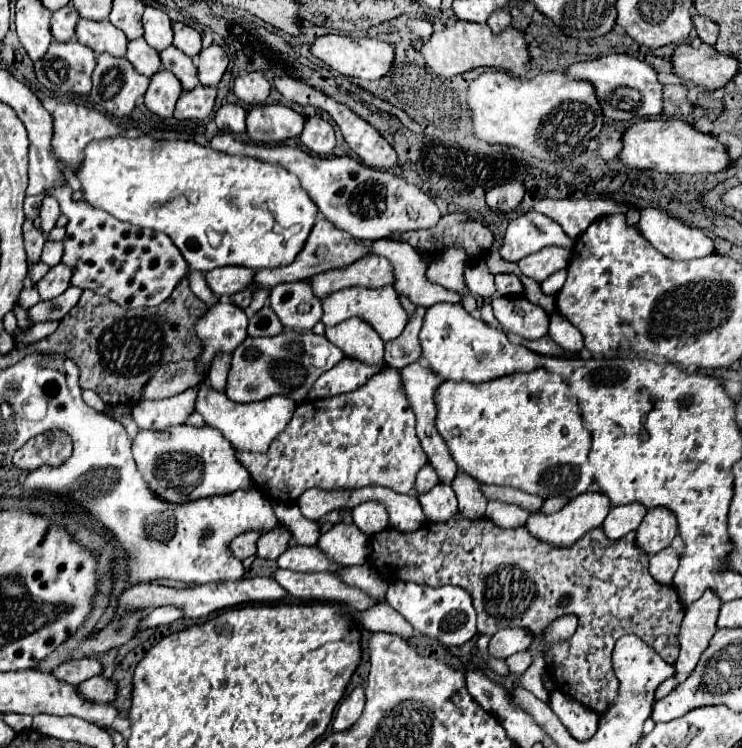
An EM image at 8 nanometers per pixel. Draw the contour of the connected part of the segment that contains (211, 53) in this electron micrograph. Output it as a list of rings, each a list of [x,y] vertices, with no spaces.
[[[211,45],[203,49],[195,59],[193,59],[197,71],[199,71],[199,81],[201,85],[207,87],[217,87],[225,69],[227,69],[227,53],[219,45]]]

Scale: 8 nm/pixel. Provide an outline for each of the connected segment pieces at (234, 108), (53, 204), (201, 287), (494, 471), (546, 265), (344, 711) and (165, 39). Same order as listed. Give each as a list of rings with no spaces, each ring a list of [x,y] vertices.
[[[225,103],[215,113],[215,123],[219,131],[227,133],[245,133],[245,109],[237,103]]]
[[[45,197],[43,203],[41,203],[41,213],[39,213],[41,231],[43,231],[43,233],[49,233],[49,231],[55,227],[55,221],[57,221],[59,215],[61,215],[59,203],[57,203],[53,197]]]
[[[191,271],[189,273],[189,287],[191,287],[191,291],[203,301],[203,303],[207,303],[207,305],[213,305],[219,297],[207,287],[207,283],[205,283],[205,275],[201,273],[201,271]]]
[[[507,375],[485,383],[443,381],[435,391],[435,405],[437,431],[445,439],[457,469],[471,475],[479,483],[507,485],[531,495],[539,495],[545,499],[539,511],[547,515],[565,507],[567,499],[585,493],[593,483],[593,477],[581,471],[591,447],[591,435],[581,423],[577,397],[571,387],[553,375]]]
[[[545,247],[543,251],[537,251],[529,257],[523,257],[517,265],[521,269],[523,275],[535,279],[537,283],[541,283],[543,279],[547,279],[549,275],[553,275],[559,269],[565,269],[569,265],[571,259],[571,251],[563,249],[563,247]]]
[[[365,685],[355,687],[355,689],[347,695],[347,699],[339,705],[337,715],[335,715],[335,721],[333,721],[333,729],[335,729],[335,731],[349,729],[349,727],[361,717],[363,707],[365,707]]]
[[[145,7],[143,27],[145,27],[143,39],[145,39],[155,51],[163,51],[163,49],[167,49],[167,47],[171,45],[171,41],[173,41],[171,19],[169,19],[167,13],[163,13],[161,9]]]

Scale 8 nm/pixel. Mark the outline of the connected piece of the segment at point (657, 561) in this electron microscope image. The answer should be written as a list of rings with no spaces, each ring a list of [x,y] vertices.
[[[667,547],[667,549],[659,551],[649,561],[651,577],[657,579],[657,583],[665,583],[665,585],[671,585],[677,567],[679,567],[679,555],[673,547]]]

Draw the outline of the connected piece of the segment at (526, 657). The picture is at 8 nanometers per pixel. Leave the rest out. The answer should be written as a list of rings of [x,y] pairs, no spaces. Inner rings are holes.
[[[521,651],[521,653],[515,653],[515,655],[507,657],[505,663],[507,663],[511,675],[521,675],[521,673],[529,667],[529,663],[531,663],[531,655],[529,655],[529,651]]]

